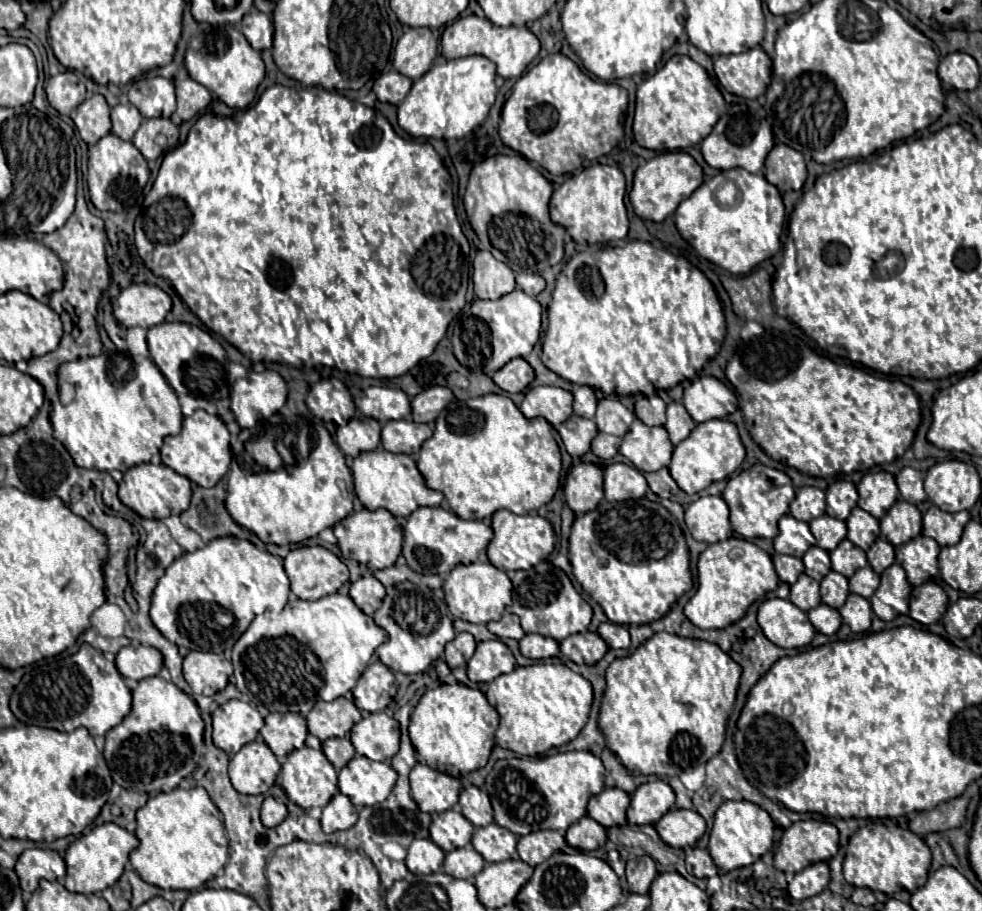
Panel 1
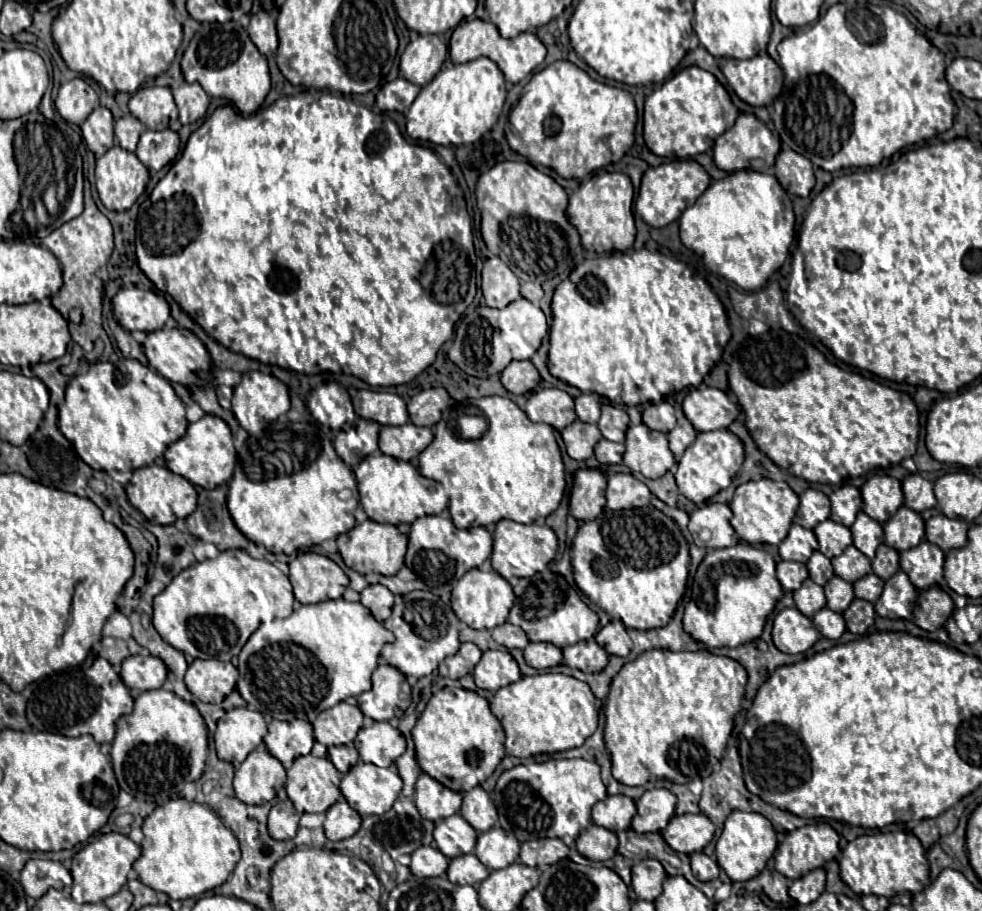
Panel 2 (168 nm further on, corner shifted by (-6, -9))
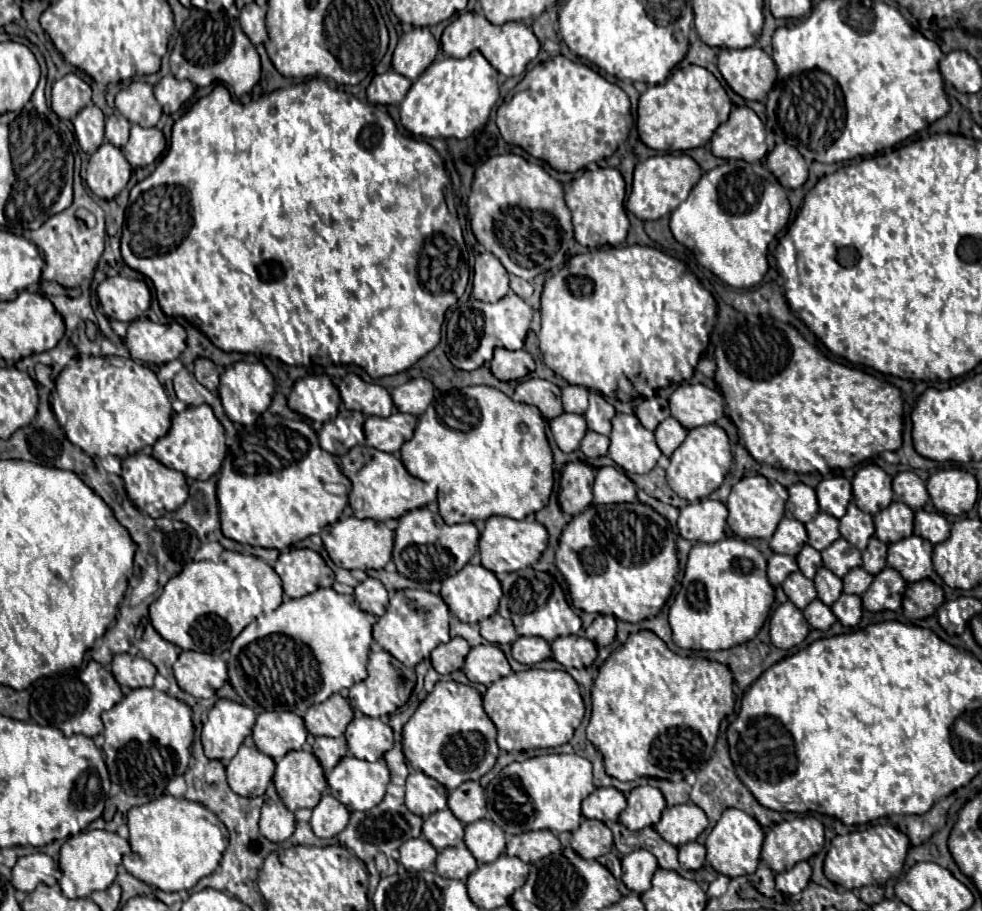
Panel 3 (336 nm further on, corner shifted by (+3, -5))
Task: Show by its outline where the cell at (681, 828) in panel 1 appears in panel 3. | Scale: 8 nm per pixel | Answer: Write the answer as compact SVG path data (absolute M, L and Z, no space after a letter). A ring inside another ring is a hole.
M684 803L666 807L666 811L662 811L662 819L654 825L654 829L660 833L664 841L678 847L696 841L696 837L706 829L706 825L706 813L694 803Z

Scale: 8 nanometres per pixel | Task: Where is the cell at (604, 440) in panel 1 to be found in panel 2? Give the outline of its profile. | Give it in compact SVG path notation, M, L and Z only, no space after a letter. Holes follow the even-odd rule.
M601 439L595 447L595 457L601 465L611 465L611 463L621 463L625 453L625 445L623 443L615 443L609 439Z

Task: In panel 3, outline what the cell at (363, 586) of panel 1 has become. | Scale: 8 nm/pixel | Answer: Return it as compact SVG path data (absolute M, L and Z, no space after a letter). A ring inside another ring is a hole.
M366 577L362 583L358 583L354 595L356 595L362 611L372 613L376 617L380 617L380 615L386 613L386 607L388 607L388 591L386 591L386 587L382 585L380 579Z

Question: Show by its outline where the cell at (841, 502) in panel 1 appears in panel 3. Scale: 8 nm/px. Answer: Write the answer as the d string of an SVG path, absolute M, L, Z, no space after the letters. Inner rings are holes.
M846 477L822 479L816 487L816 495L820 511L840 519L846 513L846 507L852 499L852 485Z

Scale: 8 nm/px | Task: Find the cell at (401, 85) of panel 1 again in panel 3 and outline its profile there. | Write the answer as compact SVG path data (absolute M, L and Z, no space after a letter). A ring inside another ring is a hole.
M386 71L382 75L376 75L372 79L372 83L368 85L366 93L368 93L368 101L370 103L382 103L382 105L398 105L408 89L410 89L412 81L406 79L404 75L396 73L396 71Z

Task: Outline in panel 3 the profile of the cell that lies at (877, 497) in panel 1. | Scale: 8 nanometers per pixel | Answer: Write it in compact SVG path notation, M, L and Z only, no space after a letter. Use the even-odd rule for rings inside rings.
M874 463L864 465L856 471L852 479L852 493L854 493L856 505L862 511L876 515L884 507L888 507L894 497L892 477L886 475L884 469L880 469Z

